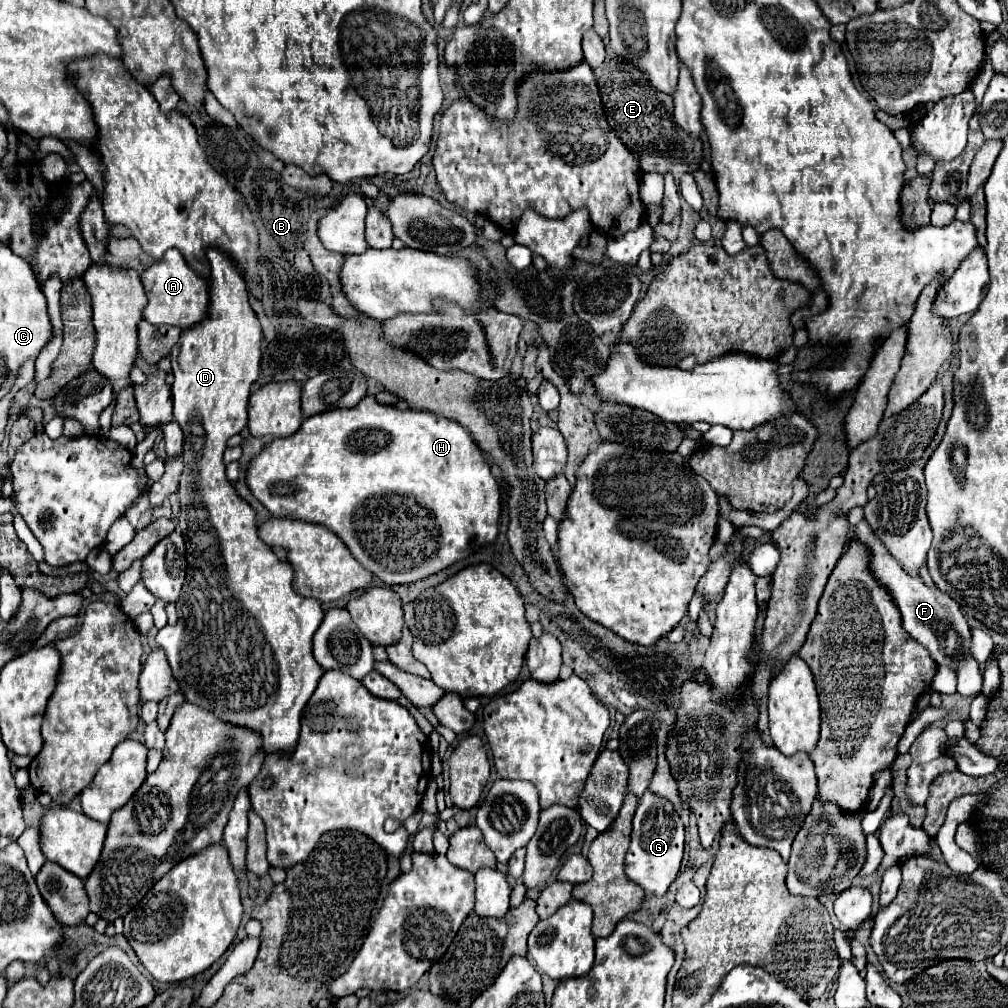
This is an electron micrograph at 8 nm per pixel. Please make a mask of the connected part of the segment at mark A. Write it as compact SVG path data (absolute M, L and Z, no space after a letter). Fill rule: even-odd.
M169 249L165 257L153 263L141 275L149 305L145 307L145 319L151 325L171 325L179 329L191 329L209 317L209 289L207 283L189 269L183 255L177 249Z

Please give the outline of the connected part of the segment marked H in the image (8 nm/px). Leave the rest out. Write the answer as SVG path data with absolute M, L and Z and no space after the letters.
M365 397L359 405L351 409L333 409L319 415L313 415L303 421L301 429L293 433L293 437L273 439L249 465L247 471L247 485L253 495L269 509L273 517L281 519L299 519L315 525L323 525L331 529L353 553L353 557L375 577L379 577L385 585L407 585L421 581L429 575L447 569L455 561L467 557L467 553L479 545L485 547L497 539L499 533L499 517L501 517L501 485L491 473L491 465L485 461L481 449L471 439L471 433L455 421L449 421L441 415L417 409L397 409L395 405L381 405L375 397Z

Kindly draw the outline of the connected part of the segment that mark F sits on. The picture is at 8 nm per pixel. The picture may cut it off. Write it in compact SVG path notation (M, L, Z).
M861 521L855 529L855 537L865 543L873 557L871 557L871 573L877 577L877 581L881 581L881 585L885 585L891 593L893 599L897 601L897 607L901 611L901 619L903 619L903 629L917 639L921 645L925 645L931 653L931 657L935 659L937 665L947 665L957 673L957 691L965 697L973 697L977 693L981 693L981 685L983 685L983 675L979 669L979 663L973 661L973 655L969 653L971 649L971 629L961 613L961 607L943 591L927 587L921 579L909 577L903 567L889 555L889 551L875 539L871 527L867 525L867 521Z

